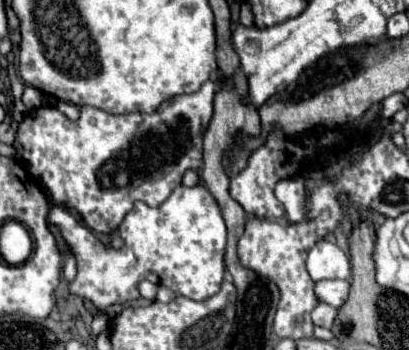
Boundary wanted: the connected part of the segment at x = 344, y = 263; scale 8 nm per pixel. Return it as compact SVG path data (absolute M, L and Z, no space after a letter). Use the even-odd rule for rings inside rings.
M321 239L307 257L307 271L313 281L323 279L349 279L351 263L349 257L329 239Z

